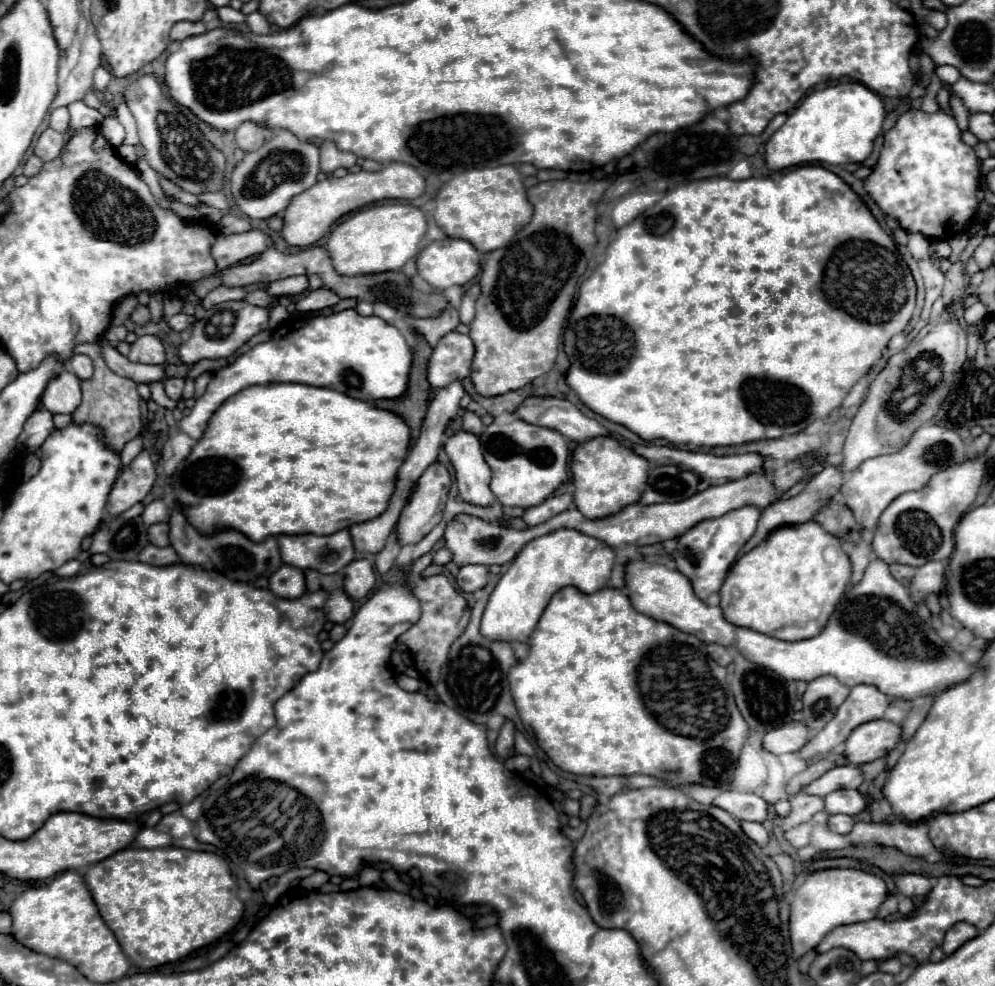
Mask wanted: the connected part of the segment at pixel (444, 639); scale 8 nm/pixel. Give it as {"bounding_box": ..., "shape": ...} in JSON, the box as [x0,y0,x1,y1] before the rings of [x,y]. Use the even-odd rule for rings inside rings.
{"bounding_box":[398,576,470,682],"shape":[[[430,576],[430,578],[416,578],[410,582],[412,594],[418,598],[422,616],[420,620],[404,632],[398,642],[408,646],[408,650],[414,656],[414,666],[426,678],[428,682],[436,682],[436,676],[440,674],[440,668],[444,660],[448,658],[448,650],[452,642],[464,632],[468,620],[470,620],[470,608],[460,592],[454,590],[454,586],[448,582],[446,576]]]}

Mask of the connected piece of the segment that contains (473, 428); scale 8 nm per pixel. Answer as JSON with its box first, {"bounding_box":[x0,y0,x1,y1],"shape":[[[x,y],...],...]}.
{"bounding_box":[462,410,484,434],"shape":[[[464,410],[464,416],[462,416],[462,428],[468,428],[468,432],[480,434],[482,428],[484,428],[484,424],[482,424],[480,416],[476,416],[476,414],[470,412],[470,410]]]}

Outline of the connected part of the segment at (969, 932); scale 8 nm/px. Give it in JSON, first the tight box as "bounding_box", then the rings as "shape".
{"bounding_box":[942,922,978,956],"shape":[[[964,922],[954,924],[954,926],[946,932],[946,938],[944,938],[944,942],[942,942],[944,954],[950,956],[950,954],[956,952],[964,942],[972,940],[976,934],[978,934],[978,932],[976,932],[976,928],[972,928],[972,924],[964,924]]]}

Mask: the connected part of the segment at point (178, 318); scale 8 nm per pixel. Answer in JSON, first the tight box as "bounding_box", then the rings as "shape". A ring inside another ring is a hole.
{"bounding_box":[168,312,196,332],"shape":[[[180,312],[180,314],[172,316],[172,318],[168,318],[170,328],[174,328],[176,332],[182,332],[182,330],[190,328],[194,322],[196,322],[196,318],[194,318],[194,316],[188,316],[188,314],[184,314],[184,312]]]}

